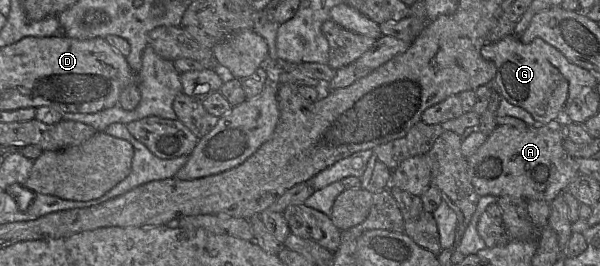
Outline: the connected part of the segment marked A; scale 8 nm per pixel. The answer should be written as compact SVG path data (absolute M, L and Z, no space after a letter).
M560 121L525 129L497 125L477 151L467 158L468 173L475 192L480 197L511 196L550 204L580 174L578 165L563 147L564 137Z

